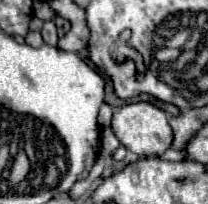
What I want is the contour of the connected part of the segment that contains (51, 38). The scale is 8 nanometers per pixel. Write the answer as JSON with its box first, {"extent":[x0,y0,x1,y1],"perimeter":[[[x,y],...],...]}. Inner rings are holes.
{"extent":[42,20,58,46],"perimeter":[[[52,20],[44,22],[44,28],[42,28],[42,38],[44,38],[44,42],[46,42],[46,44],[56,46],[56,42],[58,42],[58,30],[56,30],[56,24],[54,24]]]}

